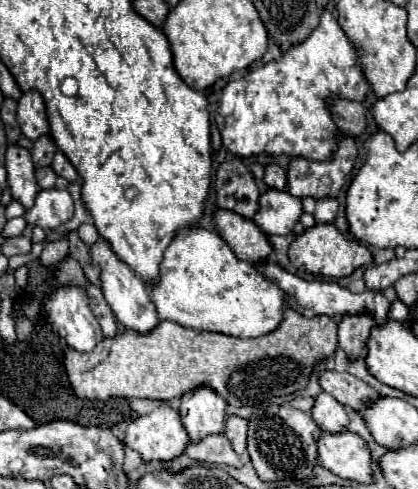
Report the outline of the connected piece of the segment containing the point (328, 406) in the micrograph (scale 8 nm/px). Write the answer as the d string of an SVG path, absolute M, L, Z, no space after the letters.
M321 392L319 396L313 398L313 408L311 408L311 418L315 424L331 434L339 434L347 428L347 412L345 408L327 392Z

